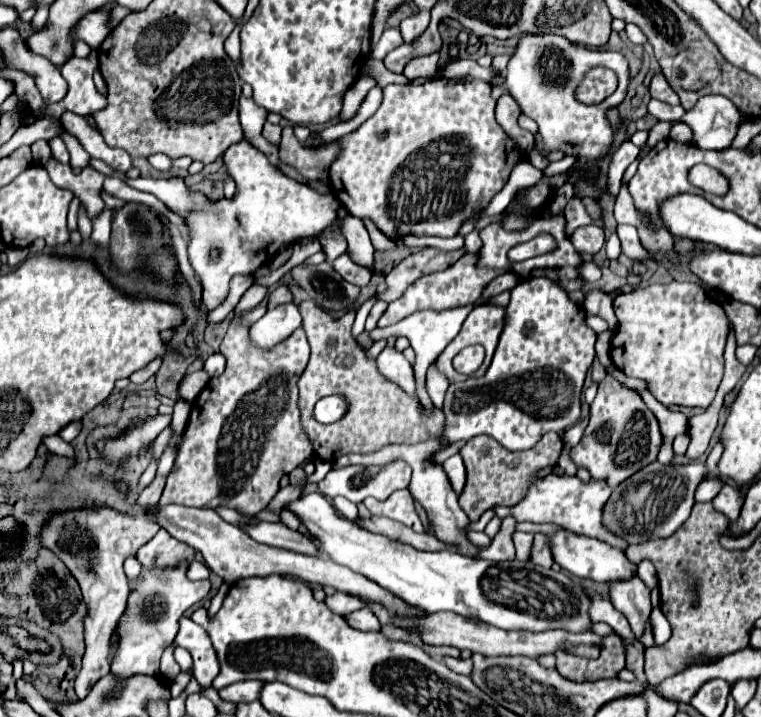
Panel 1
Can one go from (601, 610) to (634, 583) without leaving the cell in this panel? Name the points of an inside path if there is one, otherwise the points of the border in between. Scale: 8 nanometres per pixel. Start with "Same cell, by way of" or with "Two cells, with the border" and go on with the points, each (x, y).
Two cells, with the border (610, 600), (612, 602), (612, 605), (629, 621), (630, 627), (632, 628), (632, 633), (634, 634), (634, 638)

